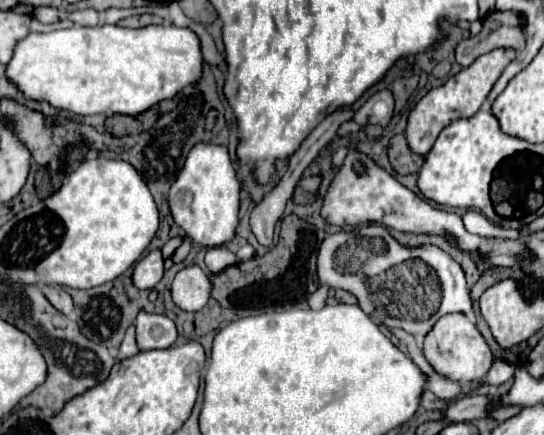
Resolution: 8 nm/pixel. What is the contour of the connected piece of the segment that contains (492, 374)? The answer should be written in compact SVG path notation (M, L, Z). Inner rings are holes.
M497 359L497 361L493 363L493 367L487 371L485 381L483 381L481 385L501 385L501 383L505 383L505 381L509 381L509 379L513 377L513 371L515 371L513 365Z

